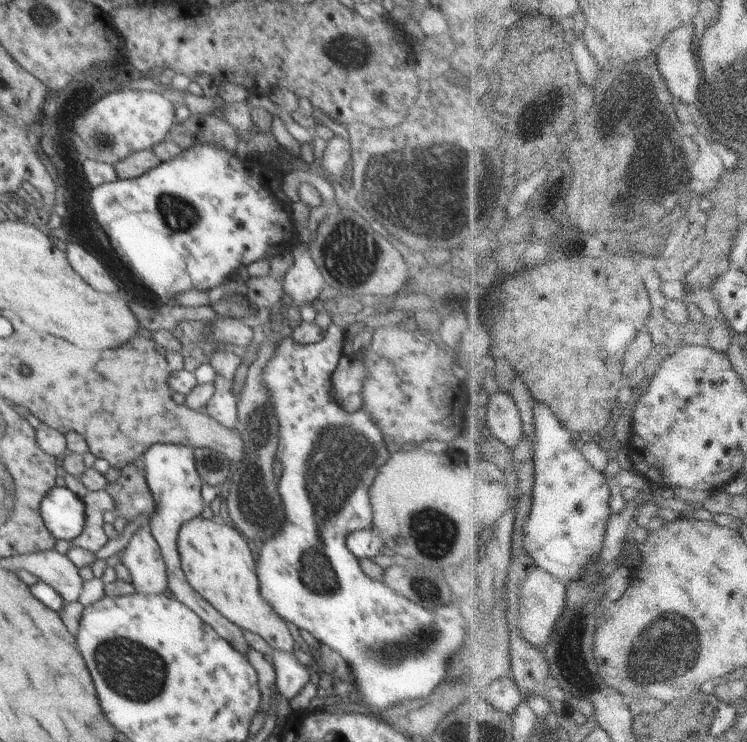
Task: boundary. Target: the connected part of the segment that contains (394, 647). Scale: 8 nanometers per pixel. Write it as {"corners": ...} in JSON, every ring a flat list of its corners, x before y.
{"corners":[[331,323,324,334,322,340,310,343,310,344,298,344,296,340,292,340,289,336,285,336,278,340,278,346,276,346,276,354,272,355,272,360,268,360,266,368,264,368,264,384,270,392,270,398,272,398,272,408,274,408,274,414,276,414,276,424,278,424,278,448,276,448,275,460,278,461,282,466,282,475,278,482,278,490,280,490,280,500,282,500,282,506,284,506,284,514,286,515,285,526,282,526,268,542,264,542,261,550,258,552,258,560,256,561,256,574,260,581,260,594,264,597,264,600,272,606,272,610,284,620,297,626,300,630,306,630,310,632,314,638,320,641,321,644,326,644,334,652,338,652,340,656,346,661,346,664,350,666,352,670,352,676,354,676,354,686,356,686,356,692,360,696,360,700,364,702,370,709,373,710,388,710,396,704,402,704,406,700,422,700,422,698,428,698,434,688,440,684,440,682,446,679,446,664,452,658,452,654,455,653,471,653,477,659,490,659,492,654,492,637,493,637,493,612,491,607,463,607,455,598,448,596,441,602,436,603,436,608,423,608,419,604,414,604,412,600,396,594,388,584,384,584,384,581,372,580,370,576,366,576,358,563,358,559,350,550,345,543,345,537,351,532,356,530,366,530,372,528,372,507,370,499,368,498,368,490,372,486,380,467,383,467,390,454,386,449,386,440,384,439,384,432,378,430,372,420,364,414,364,410,356,410,356,412,346,412,332,395,332,373,338,366,340,357,343,355,343,344,345,341,345,329]]}

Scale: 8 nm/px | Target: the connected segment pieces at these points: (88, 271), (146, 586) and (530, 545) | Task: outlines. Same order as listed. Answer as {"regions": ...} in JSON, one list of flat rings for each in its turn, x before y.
{"regions":[[[74,240,67,241,66,252,72,268,98,292,104,294,118,294,118,286,110,277,107,269,91,255,78,242]],[[148,527,139,528,130,538,128,546,120,551,120,562,128,568,136,592,144,594,160,594,168,589,168,573,160,545]],[[537,401,534,406,536,428,536,486,532,512,526,525,526,548,534,557,538,567,545,568,554,576,568,582,580,580,586,572,586,566,598,556,602,555,606,544,606,534,610,518,612,518,612,486,608,482,605,472,600,472,596,466,588,462,574,440,577,434,570,432,567,425,556,415,549,404]]]}

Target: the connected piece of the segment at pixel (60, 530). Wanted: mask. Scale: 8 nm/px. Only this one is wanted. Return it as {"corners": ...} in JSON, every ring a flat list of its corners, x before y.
{"corners":[[67,487,51,488,40,503,40,515,56,540,72,541,85,525,84,501]]}

